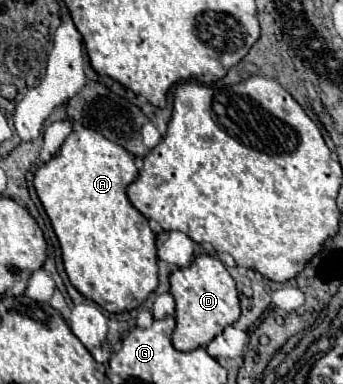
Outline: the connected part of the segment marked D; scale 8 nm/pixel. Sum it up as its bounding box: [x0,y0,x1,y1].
[171,255,239,351]

